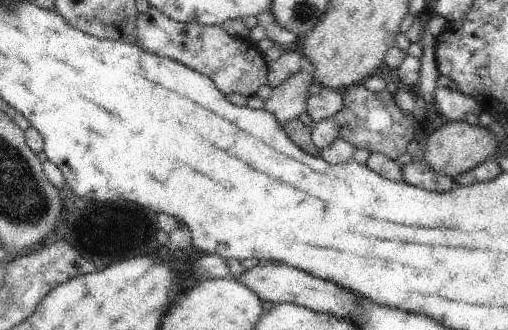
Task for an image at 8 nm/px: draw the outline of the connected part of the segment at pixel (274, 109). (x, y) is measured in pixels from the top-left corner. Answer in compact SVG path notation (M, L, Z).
M304 67L282 84L273 88L272 95L265 100L264 108L271 112L283 126L307 112L308 88L315 80L311 67Z

